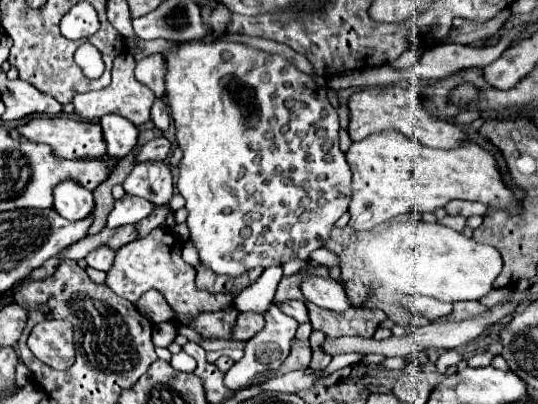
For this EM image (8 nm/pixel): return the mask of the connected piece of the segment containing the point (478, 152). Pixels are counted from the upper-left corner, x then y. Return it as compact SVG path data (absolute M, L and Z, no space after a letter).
M373 134L353 142L345 152L353 172L353 200L349 204L349 226L355 230L371 230L377 224L405 212L433 212L449 200L475 200L507 212L519 210L519 200L501 182L497 162L475 142L461 142L451 150L435 150L405 138L403 134Z

